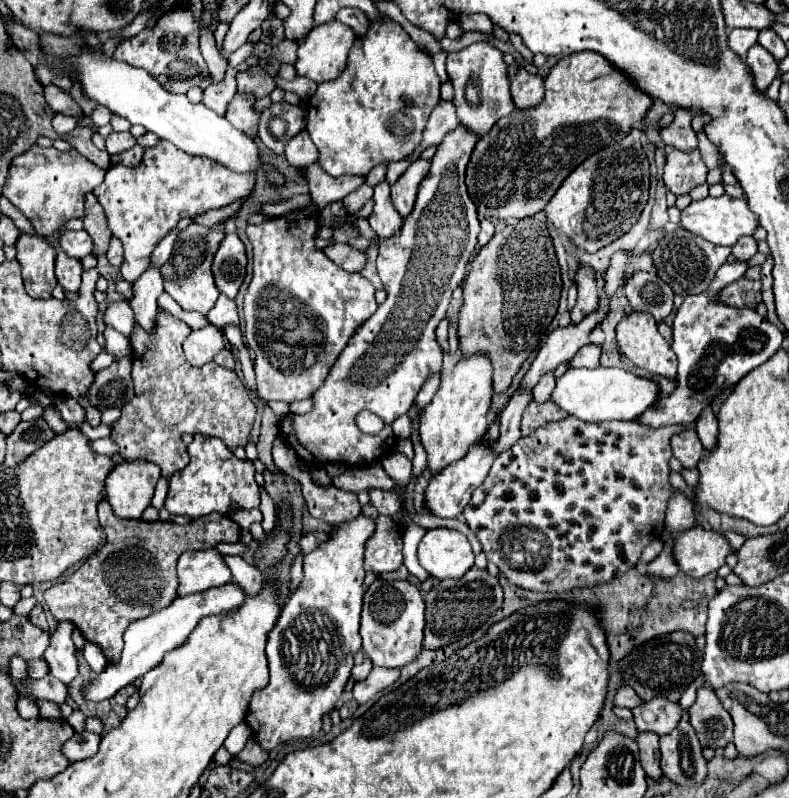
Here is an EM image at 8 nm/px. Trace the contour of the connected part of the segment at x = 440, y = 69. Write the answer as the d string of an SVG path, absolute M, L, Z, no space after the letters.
M438 51L438 53L434 53L432 59L434 59L436 73L438 73L438 77L440 77L442 83L444 83L444 81L448 79L448 75L446 75L446 51Z

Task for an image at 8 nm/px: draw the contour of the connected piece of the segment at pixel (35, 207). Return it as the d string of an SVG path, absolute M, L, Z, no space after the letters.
M32 145L26 153L18 155L8 169L2 195L18 207L34 225L36 233L46 237L58 231L70 217L84 217L84 197L104 179L104 169L92 165L76 149L58 151L54 147Z

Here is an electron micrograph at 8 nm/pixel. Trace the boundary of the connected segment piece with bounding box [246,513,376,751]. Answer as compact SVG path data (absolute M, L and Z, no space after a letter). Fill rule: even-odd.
M360 513L350 521L334 523L326 541L304 555L304 579L288 597L274 629L268 633L270 683L252 695L246 713L246 723L264 751L272 751L290 739L318 735L322 715L334 709L344 691L354 667L354 653L362 647L358 633L364 597L362 557L374 529L376 519ZM322 615L332 623L322 623Z

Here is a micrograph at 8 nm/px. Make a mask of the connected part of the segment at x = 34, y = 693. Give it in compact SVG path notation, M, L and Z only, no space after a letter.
M42 677L42 679L26 679L24 693L34 699L48 699L54 703L66 701L66 685L56 681L54 677Z

